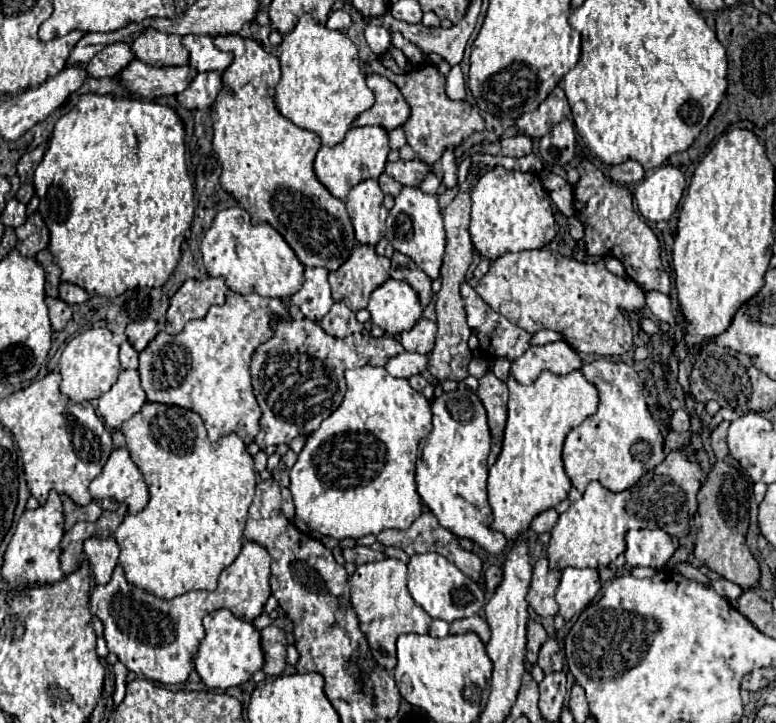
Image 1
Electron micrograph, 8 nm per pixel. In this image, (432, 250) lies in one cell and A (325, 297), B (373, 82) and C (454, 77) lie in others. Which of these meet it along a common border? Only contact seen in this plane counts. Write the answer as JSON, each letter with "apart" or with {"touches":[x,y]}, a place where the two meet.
{"A":"apart","B":"apart","C":"apart"}

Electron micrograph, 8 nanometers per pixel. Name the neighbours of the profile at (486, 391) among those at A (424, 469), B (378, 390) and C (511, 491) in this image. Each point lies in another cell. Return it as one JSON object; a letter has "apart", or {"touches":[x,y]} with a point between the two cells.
{"A":{"touches":[487,423]},"B":"apart","C":{"touches":[505,424]}}

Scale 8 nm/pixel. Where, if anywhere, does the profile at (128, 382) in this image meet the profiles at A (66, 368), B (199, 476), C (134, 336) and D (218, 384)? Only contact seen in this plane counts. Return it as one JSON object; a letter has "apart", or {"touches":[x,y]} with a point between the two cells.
{"A":{"touches":[111,386]},"B":{"touches":[132,415]},"C":"apart","D":{"touches":[140,385]}}

